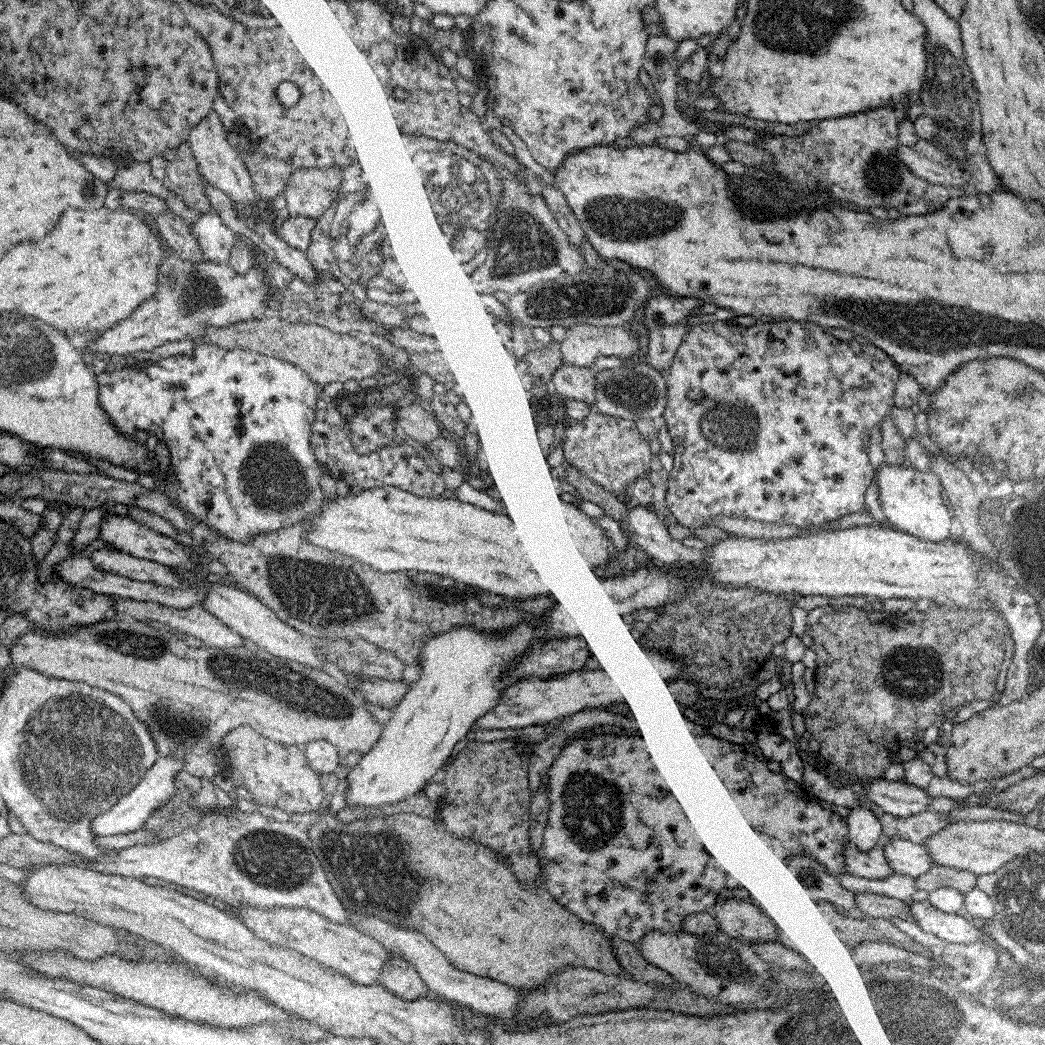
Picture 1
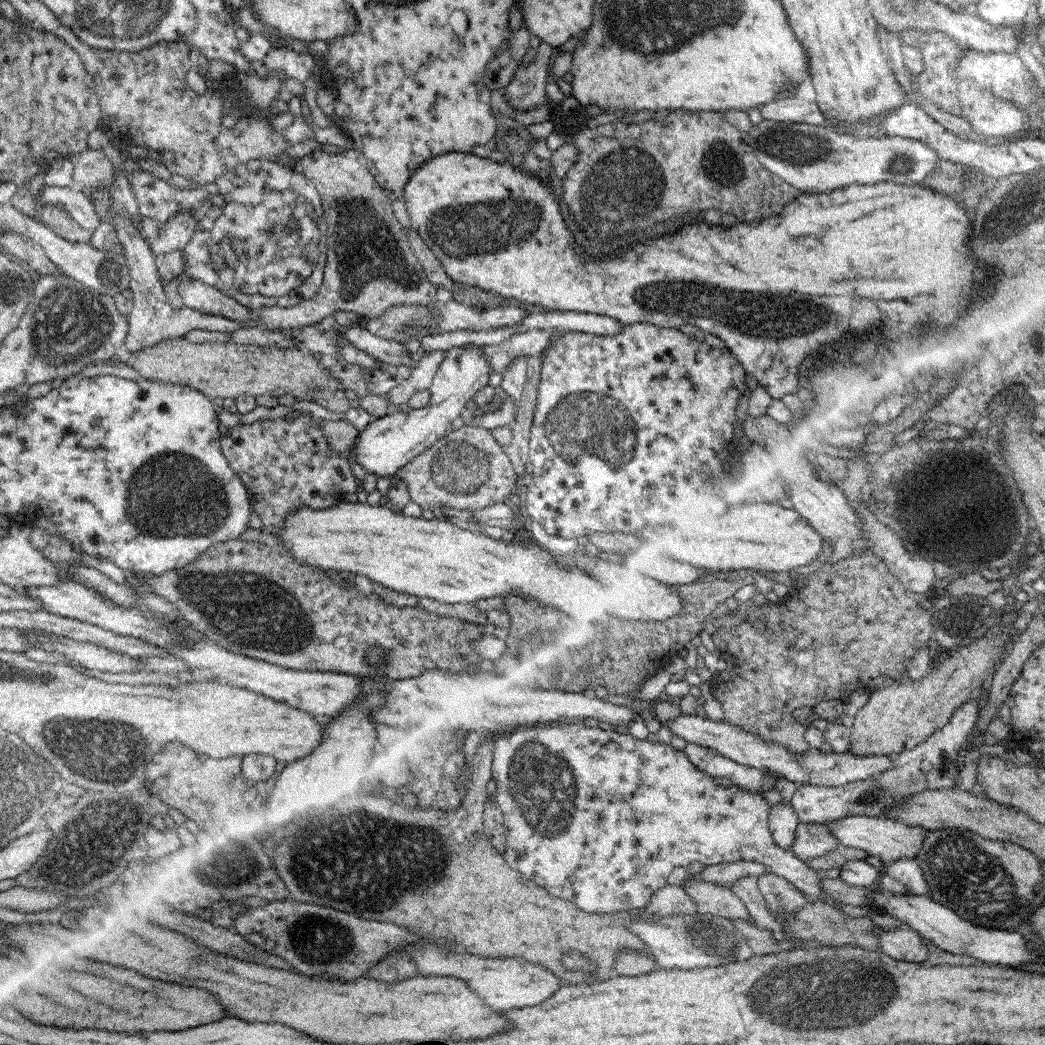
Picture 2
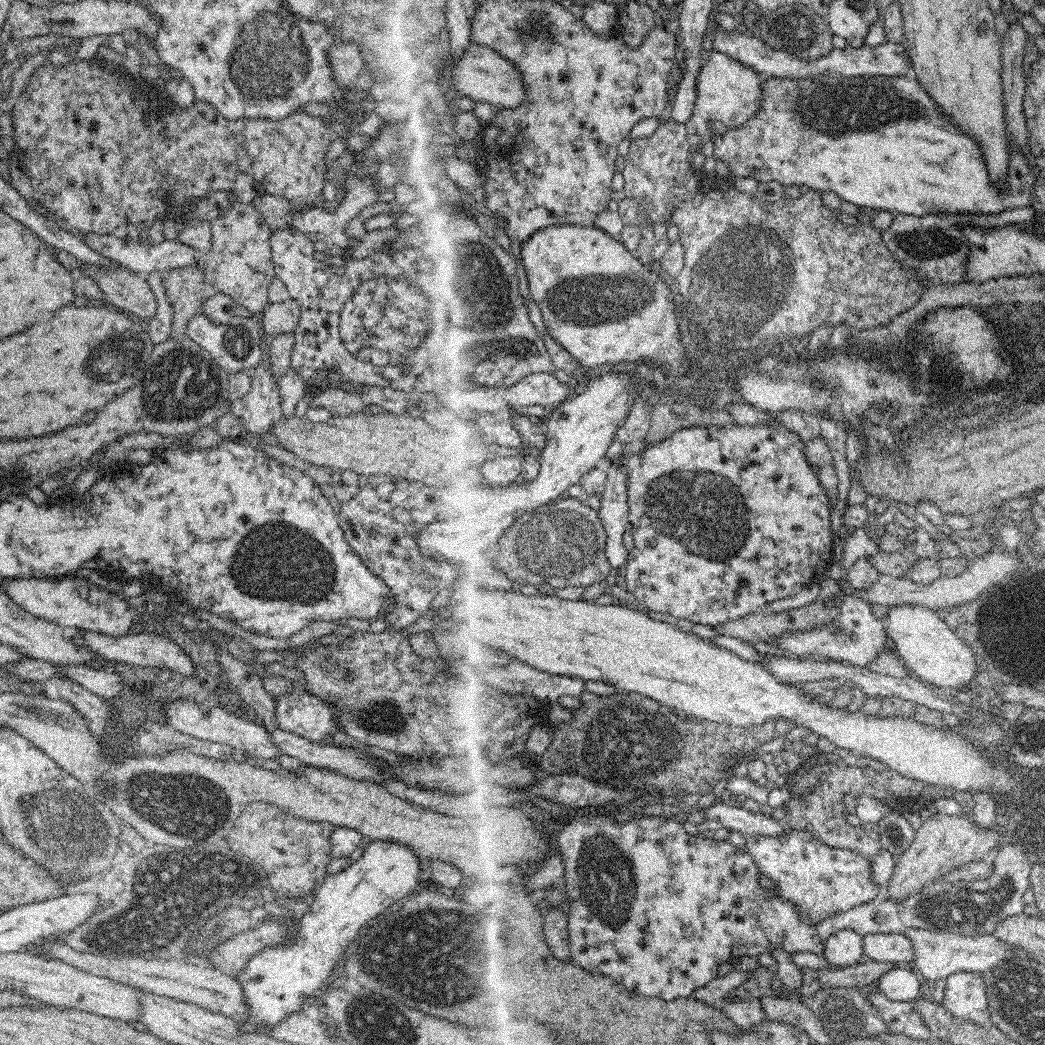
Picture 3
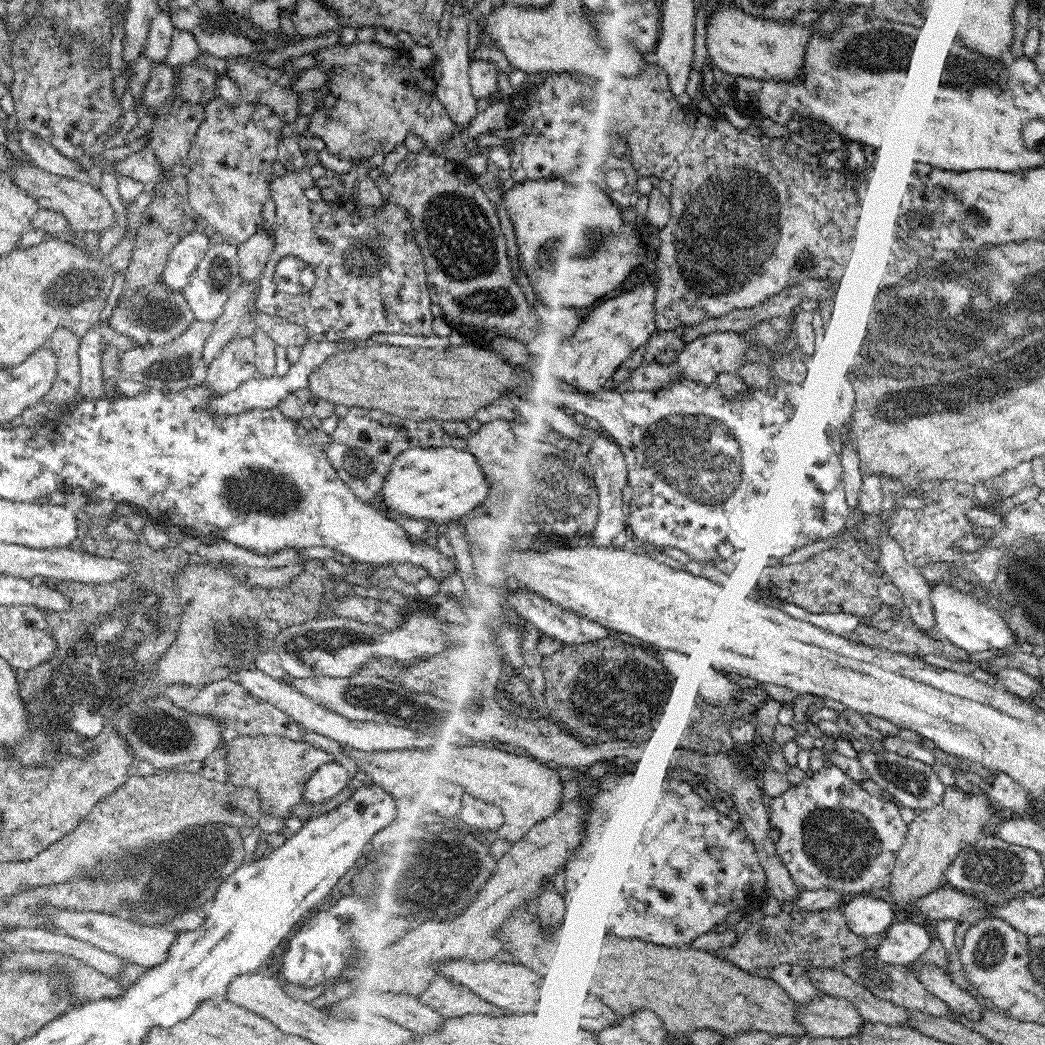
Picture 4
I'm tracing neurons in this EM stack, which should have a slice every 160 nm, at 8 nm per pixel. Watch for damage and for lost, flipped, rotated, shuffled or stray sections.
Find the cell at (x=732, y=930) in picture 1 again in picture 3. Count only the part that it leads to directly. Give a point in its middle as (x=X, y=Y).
(x=791, y=1011)

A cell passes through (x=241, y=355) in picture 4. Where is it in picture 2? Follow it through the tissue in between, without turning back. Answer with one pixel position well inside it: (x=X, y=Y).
(x=153, y=320)

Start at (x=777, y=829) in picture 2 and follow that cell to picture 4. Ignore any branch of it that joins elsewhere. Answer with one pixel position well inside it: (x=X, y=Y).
(x=868, y=915)

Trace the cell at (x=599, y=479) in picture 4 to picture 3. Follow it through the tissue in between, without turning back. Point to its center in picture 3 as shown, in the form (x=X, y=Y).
(x=614, y=516)

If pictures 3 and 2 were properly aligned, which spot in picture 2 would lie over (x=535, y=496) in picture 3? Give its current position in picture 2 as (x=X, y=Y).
(x=431, y=429)

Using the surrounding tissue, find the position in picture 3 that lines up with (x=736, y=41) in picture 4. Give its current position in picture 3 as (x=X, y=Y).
(x=747, y=101)

